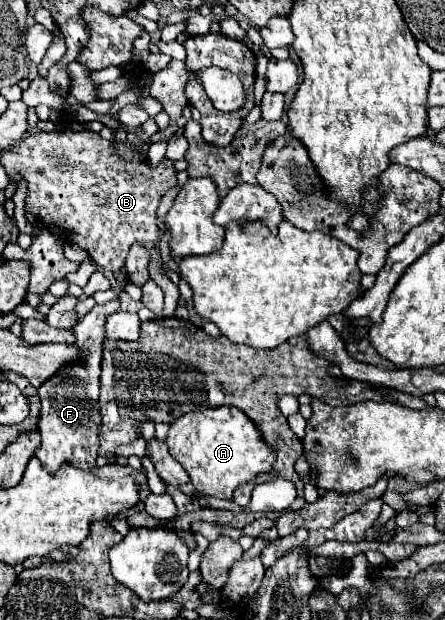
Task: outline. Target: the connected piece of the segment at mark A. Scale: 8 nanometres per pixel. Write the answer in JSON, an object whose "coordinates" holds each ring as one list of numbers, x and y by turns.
{"coordinates":[[229,405,181,415,181,419,177,419,169,429,167,447,169,447,169,453,189,473,195,489,217,499,231,499,233,491,239,485,255,481,255,477,261,473,269,473,273,469,273,463,277,461,277,449,273,449,269,443,263,441,263,433,259,431,259,427,241,409,229,407]]}

